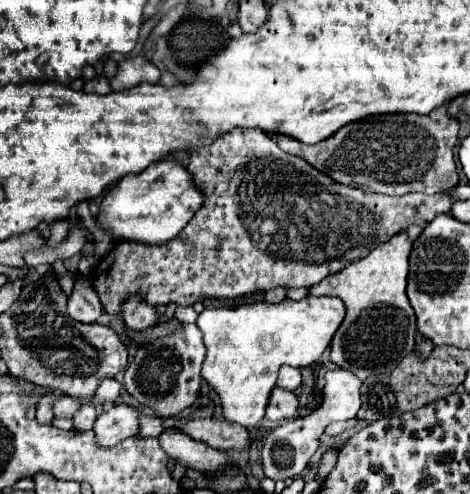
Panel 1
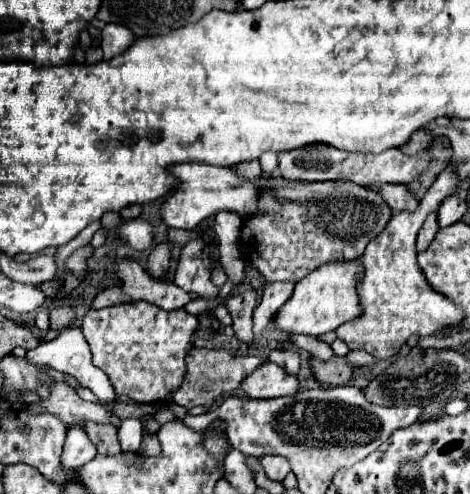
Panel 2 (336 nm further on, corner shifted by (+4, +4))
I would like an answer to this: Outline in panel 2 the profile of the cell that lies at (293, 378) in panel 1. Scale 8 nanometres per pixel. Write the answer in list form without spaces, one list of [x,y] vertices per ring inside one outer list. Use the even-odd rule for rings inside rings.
[[[276,349],[276,351],[270,353],[268,359],[278,363],[280,367],[284,367],[292,375],[296,375],[298,369],[300,369],[300,353],[294,351],[294,349]]]

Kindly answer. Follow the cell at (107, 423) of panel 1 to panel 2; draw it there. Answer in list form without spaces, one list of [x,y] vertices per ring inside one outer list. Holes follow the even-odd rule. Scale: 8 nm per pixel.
[[[72,425],[68,435],[66,435],[64,451],[60,457],[62,469],[64,471],[76,471],[78,467],[84,467],[94,457],[96,457],[96,447],[88,439],[86,431],[80,425]]]

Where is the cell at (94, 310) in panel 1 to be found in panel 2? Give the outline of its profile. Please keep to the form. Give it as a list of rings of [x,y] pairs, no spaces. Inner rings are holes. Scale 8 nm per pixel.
[[[56,305],[50,311],[50,329],[54,331],[60,331],[66,325],[72,325],[72,321],[74,321],[74,307],[70,305]]]

